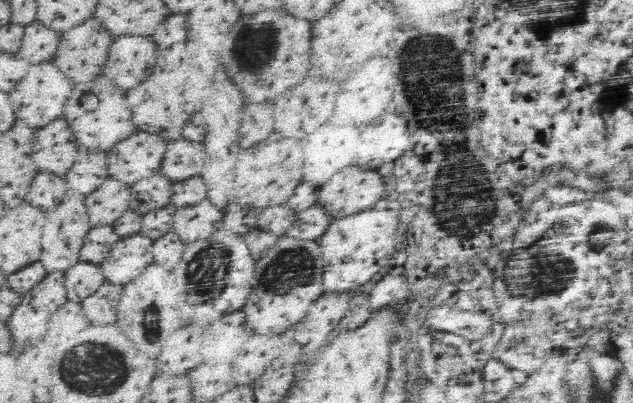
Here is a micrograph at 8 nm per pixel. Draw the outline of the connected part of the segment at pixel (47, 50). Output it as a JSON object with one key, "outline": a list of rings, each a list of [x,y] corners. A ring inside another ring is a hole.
{"outline":[[[36,19],[24,27],[23,42],[17,55],[28,65],[52,62],[59,44],[60,34]]]}

